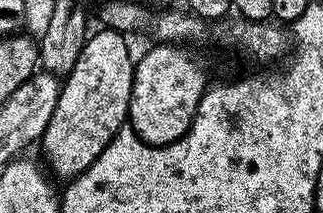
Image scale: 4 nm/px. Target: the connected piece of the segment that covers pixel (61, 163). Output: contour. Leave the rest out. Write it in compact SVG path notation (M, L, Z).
M104 27L98 30L97 34L86 36L75 67L65 74L59 103L55 103L55 115L51 115L51 123L47 123L47 131L39 142L39 148L45 152L44 164L64 179L87 171L87 167L103 155L117 132L127 125L135 57L129 54L126 34Z

